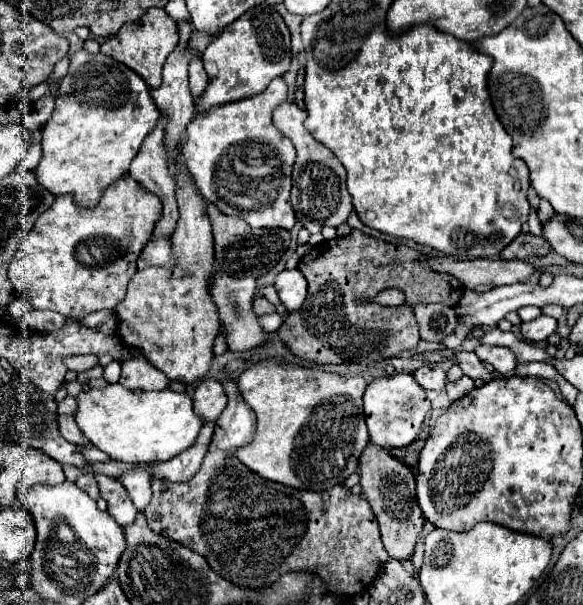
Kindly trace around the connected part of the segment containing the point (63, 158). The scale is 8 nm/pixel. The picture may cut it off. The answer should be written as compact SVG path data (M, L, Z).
M82 49L70 55L70 71L60 83L56 109L42 127L42 159L34 169L36 181L52 195L72 193L74 203L80 207L96 205L100 193L128 173L138 147L142 145L144 137L156 127L158 117L160 111L156 111L148 85L132 69L104 53L88 53Z

